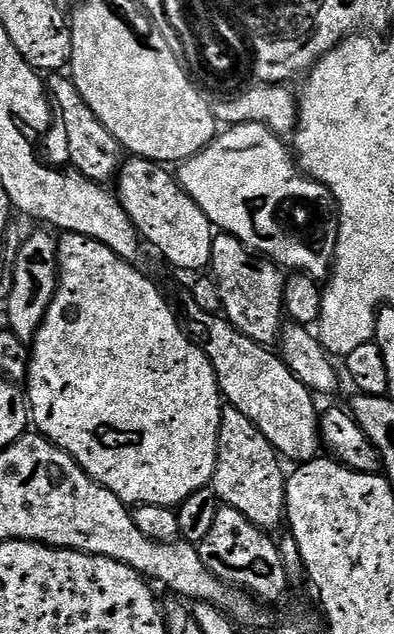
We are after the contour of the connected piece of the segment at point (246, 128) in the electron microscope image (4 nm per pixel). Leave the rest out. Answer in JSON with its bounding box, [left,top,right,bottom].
[175,123,329,253]

